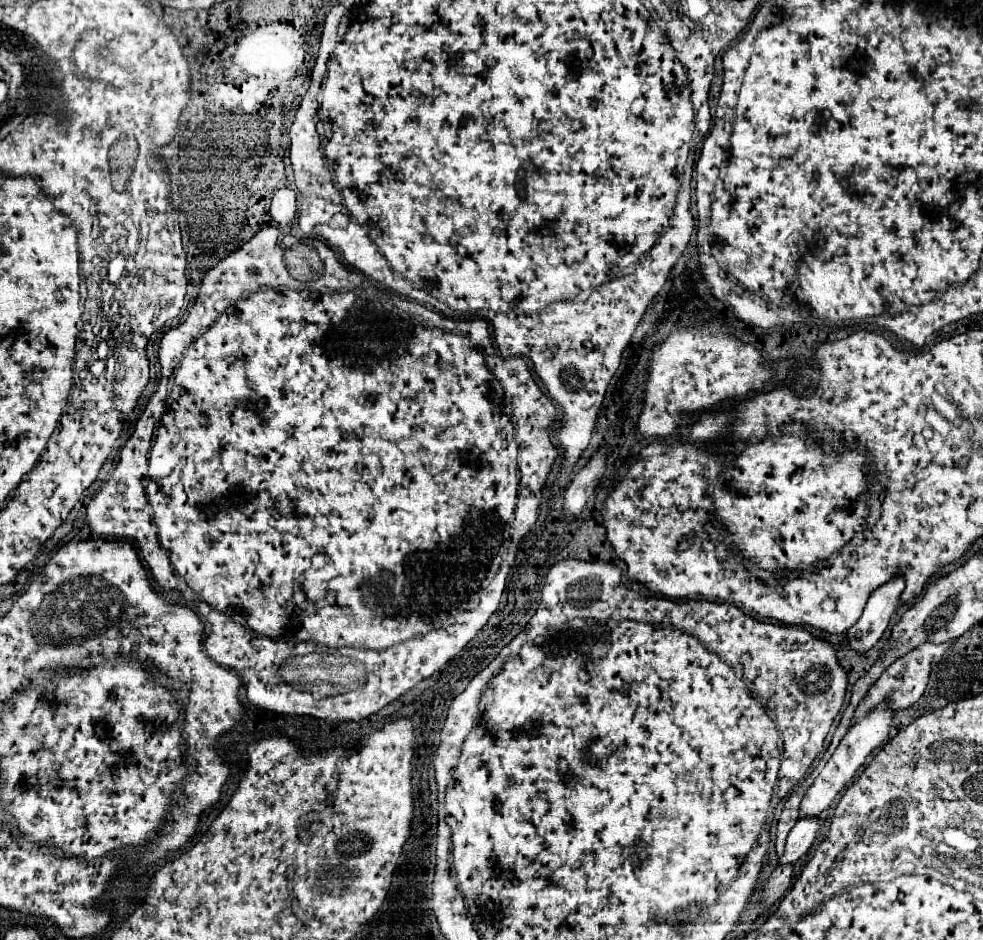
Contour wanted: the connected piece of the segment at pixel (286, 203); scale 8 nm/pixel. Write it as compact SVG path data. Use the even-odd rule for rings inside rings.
M281 187L275 191L271 201L271 217L277 225L287 227L297 215L297 193L291 187Z

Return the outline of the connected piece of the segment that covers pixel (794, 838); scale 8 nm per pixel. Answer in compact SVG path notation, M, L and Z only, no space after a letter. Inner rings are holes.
M819 817L799 819L787 837L787 847L783 857L779 857L779 863L793 863L801 855L805 855L817 837L817 831L819 831Z

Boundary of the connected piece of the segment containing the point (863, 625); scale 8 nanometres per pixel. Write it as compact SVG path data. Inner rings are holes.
M897 573L891 581L887 581L877 591L871 593L861 619L847 631L849 645L855 651L863 653L881 639L883 631L889 625L891 615L899 605L899 595L903 593L903 589L905 589L903 575Z

